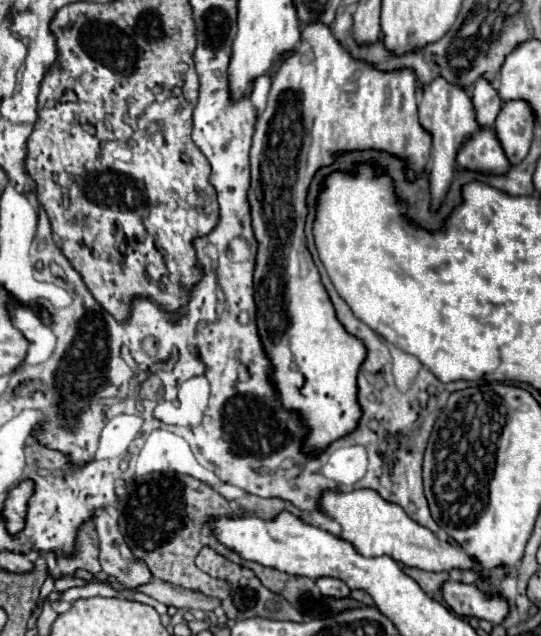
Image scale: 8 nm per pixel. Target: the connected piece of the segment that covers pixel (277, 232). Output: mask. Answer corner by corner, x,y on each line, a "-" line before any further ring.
319,20
303,26
301,44
287,56
273,76
267,108
259,114
251,146
251,218
255,238
259,242
257,268
255,268
255,302
257,326
267,356
275,372
273,382
279,398
287,410
299,410
311,434
303,446
305,452
321,452
337,438
355,430
361,408
357,404
357,370
365,360
365,346
359,338
351,336
335,316
333,304
321,284
317,268
305,246
305,196
309,182
317,168
331,164
337,152
377,148
387,150
409,162
409,176
413,178
429,162
431,134
417,118
413,68
377,70
361,60
355,60
349,50
335,38
333,30

